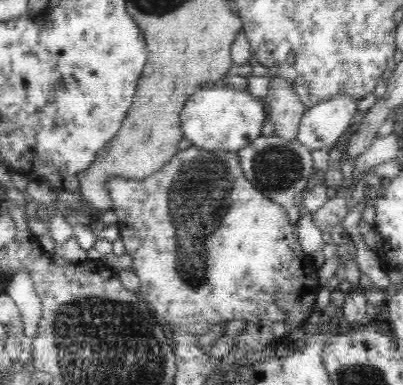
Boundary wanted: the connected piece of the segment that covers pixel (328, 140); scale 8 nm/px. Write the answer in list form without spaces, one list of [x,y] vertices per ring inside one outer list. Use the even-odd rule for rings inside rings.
[[[340,94],[311,106],[301,118],[296,140],[311,151],[331,148],[348,130],[352,116],[358,112],[356,101],[353,96]]]

